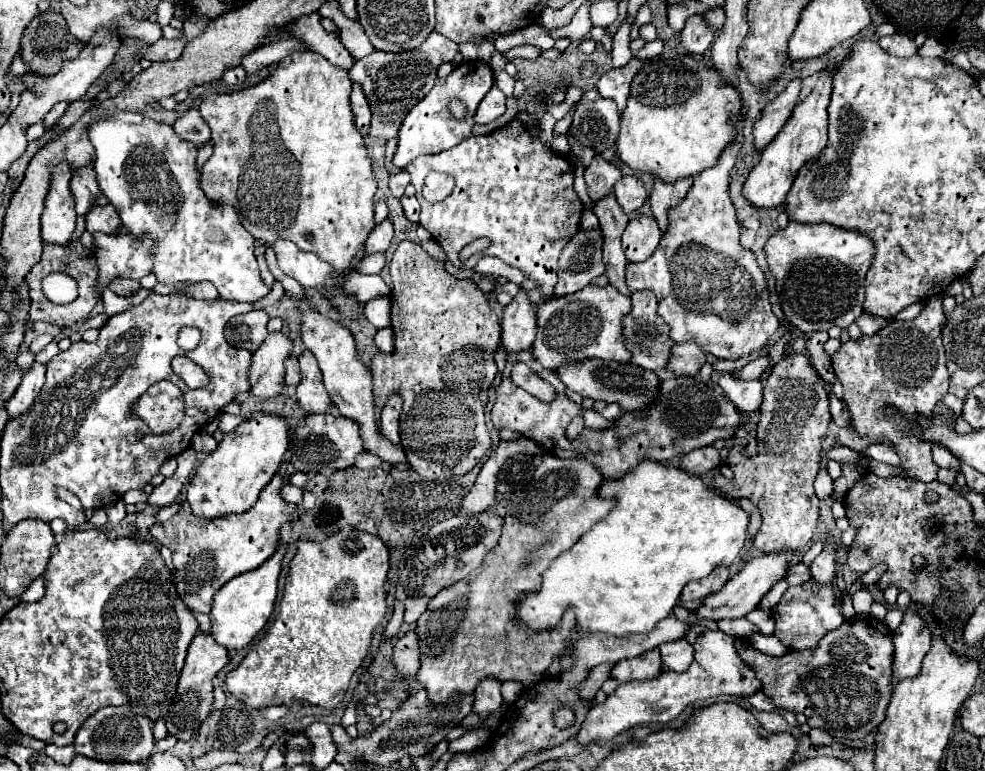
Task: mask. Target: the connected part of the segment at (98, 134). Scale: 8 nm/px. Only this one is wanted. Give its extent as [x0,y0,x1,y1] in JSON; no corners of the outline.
[87,111,271,303]

